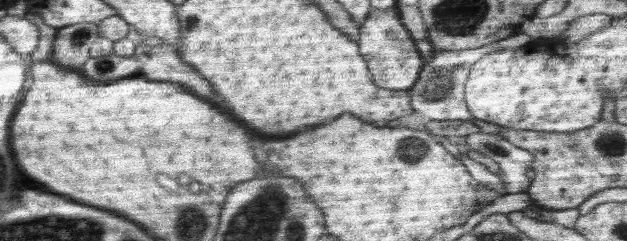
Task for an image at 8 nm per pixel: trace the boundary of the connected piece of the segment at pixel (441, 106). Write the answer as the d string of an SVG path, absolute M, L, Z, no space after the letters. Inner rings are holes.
M518 32L506 39L492 42L480 48L470 48L459 51L434 52L432 59L424 63L419 72L418 80L409 89L411 107L430 120L474 120L475 116L468 110L465 101L465 82L467 81L471 66L486 54L492 51L503 51L518 48L528 44L531 36Z

